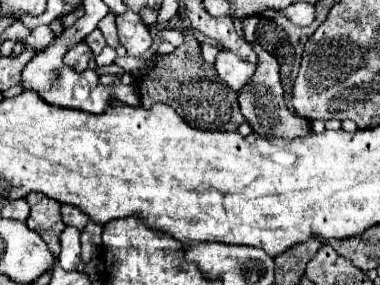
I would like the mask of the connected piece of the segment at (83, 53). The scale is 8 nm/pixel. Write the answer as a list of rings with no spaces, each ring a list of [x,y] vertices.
[[[79,42],[65,54],[65,64],[71,66],[75,72],[83,72],[89,66],[89,58],[93,58],[91,48],[85,42]]]

